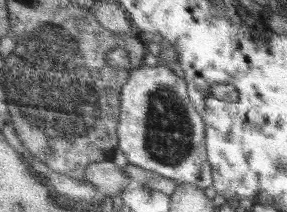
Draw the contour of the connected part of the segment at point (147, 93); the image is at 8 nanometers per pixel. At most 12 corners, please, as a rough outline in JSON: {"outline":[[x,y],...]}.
{"outline":[[164,65],[120,90],[131,165],[205,190],[206,126]]}

